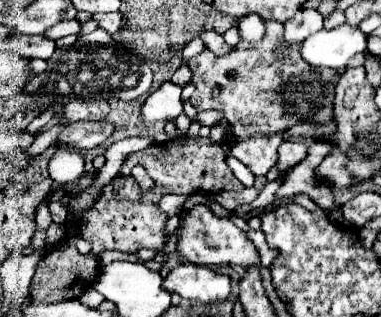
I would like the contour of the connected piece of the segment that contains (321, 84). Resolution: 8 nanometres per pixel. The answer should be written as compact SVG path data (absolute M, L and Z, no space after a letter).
M267 20L265 36L259 44L239 42L237 50L225 56L215 56L209 50L193 56L187 62L195 84L195 92L189 102L197 112L211 108L223 110L233 134L241 140L255 132L285 132L301 120L313 120L321 124L333 120L335 86L331 78L335 76L335 70L311 68L311 64L291 50L287 54L277 52L277 48L283 44L283 24Z

